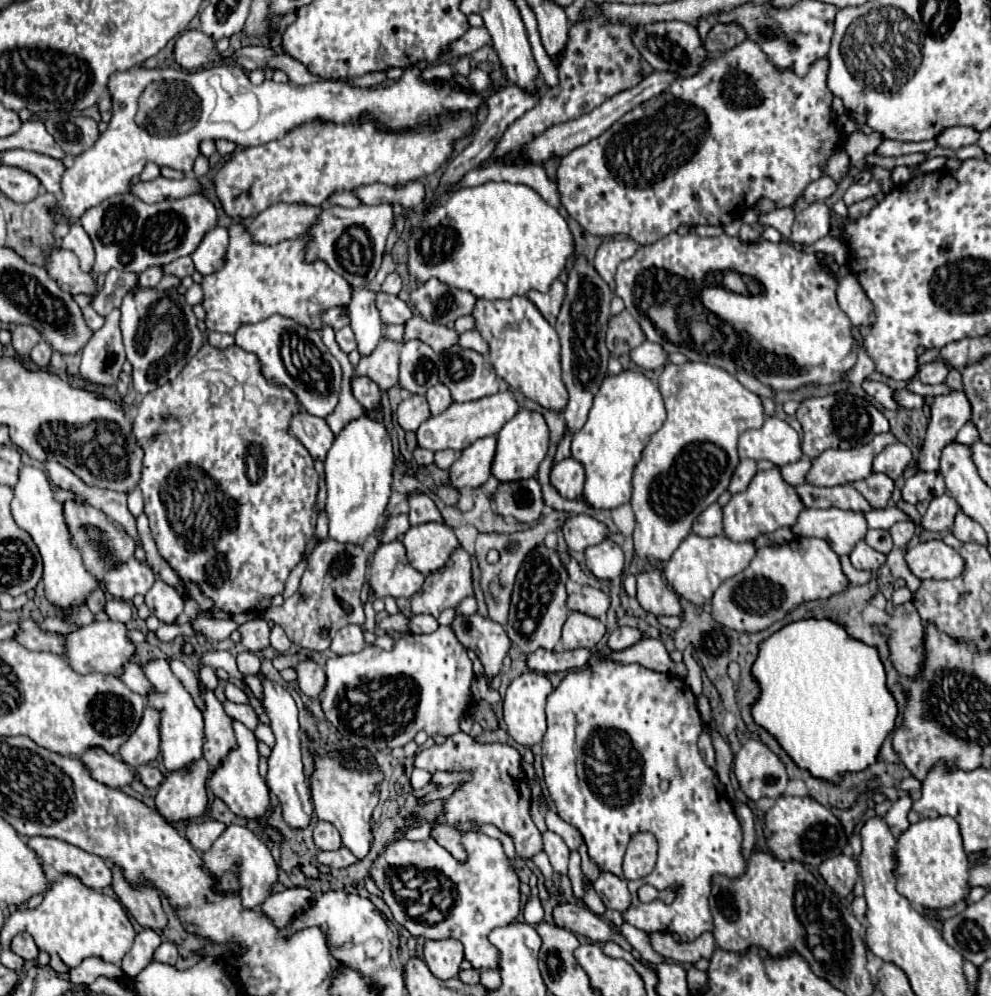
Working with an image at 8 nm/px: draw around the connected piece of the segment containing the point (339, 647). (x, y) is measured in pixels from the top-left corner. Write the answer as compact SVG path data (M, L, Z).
M359 625L343 627L331 643L331 651L337 655L359 653L363 647L365 647L365 639L363 639L363 629Z

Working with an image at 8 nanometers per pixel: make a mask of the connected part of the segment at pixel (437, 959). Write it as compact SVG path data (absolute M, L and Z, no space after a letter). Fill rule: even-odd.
M455 939L425 941L425 963L437 979L457 977L463 961L463 945Z

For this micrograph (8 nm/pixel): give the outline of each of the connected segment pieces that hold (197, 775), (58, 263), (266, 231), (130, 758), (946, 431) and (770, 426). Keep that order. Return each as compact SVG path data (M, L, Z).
M203 757L191 761L185 769L171 771L155 797L157 811L169 821L191 821L193 817L201 817L207 807L207 775L209 763Z
M55 249L47 263L49 275L59 283L59 287L71 295L83 293L93 297L97 293L97 279L91 273L79 269L75 261L71 261L71 251Z
M277 203L273 207L267 207L267 211L259 213L247 225L247 231L251 231L251 237L255 243L275 245L275 243L305 235L309 225L317 219L319 213L321 213L321 207Z
M145 709L143 719L135 733L121 745L119 755L129 767L141 767L159 755L159 713L155 709Z
M951 389L947 395L939 395L931 403L931 417L927 435L915 463L917 471L939 471L939 459L943 447L955 441L959 429L971 419L971 405L963 391Z
M767 417L761 429L745 431L739 437L739 459L767 459L777 467L797 461L803 453L797 453L797 431L791 429L779 417Z

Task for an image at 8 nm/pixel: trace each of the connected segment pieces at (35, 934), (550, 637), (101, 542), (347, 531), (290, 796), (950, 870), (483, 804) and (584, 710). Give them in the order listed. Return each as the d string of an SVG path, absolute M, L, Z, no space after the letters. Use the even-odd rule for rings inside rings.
M61 875L55 879L39 907L11 913L1 929L1 945L9 947L11 939L21 931L29 933L37 947L49 953L49 965L57 973L67 973L85 957L93 955L119 965L123 955L131 949L135 937L135 929L123 905L117 899L83 885L79 879L75 879L75 875Z
M545 545L535 547L527 559L523 561L515 589L513 589L513 599L511 599L511 611L509 611L509 623L505 625L505 631L525 655L535 653L537 649L547 649L555 651L559 639L561 639L561 627L569 615L565 607L565 581L567 573L561 565L561 559L553 549L547 549Z
M67 499L67 503L63 505L63 517L71 533L71 543L81 553L87 571L99 583L103 583L105 589L115 599L131 601L137 593L145 595L151 589L155 581L155 573L147 563L135 557L135 541L121 525L109 519L101 509L95 509L87 503L79 503L73 499Z
M363 413L361 417L349 421L341 429L341 433L335 437L325 457L325 481L327 481L325 511L329 515L331 539L339 543L361 545L365 537L375 533L389 503L393 465L395 455L391 447L391 437L377 417L373 417L371 413Z
M269 679L263 681L263 707L269 715L269 725L275 735L275 747L269 757L269 773L267 773L267 787L279 799L283 819L291 829L307 829L313 819L313 801L311 789L305 779L303 761L301 761L301 737L299 737L299 721L297 721L297 707L289 691L281 685L273 685Z
M951 817L923 819L911 825L897 839L897 891L911 901L911 905L941 909L953 907L963 901L969 891L969 859L963 851L963 837L959 831L959 823Z
M455 733L447 737L443 745L433 745L427 751L421 751L415 757L415 767L427 769L427 771L461 771L469 769L473 773L473 779L469 783L463 783L459 791L455 791L447 803L445 803L445 817L443 825L435 827L431 835L453 853L455 859L463 861L467 853L463 851L459 839L461 831L453 829L453 823L457 821L475 821L475 823L491 823L511 835L517 855L527 859L533 857L537 851L543 849L541 845L541 833L535 827L531 815L529 815L529 803L531 803L531 789L527 783L527 775L519 765L519 753L513 747L507 745L479 745L475 743L467 733Z
M595 663L583 671L568 672L549 695L547 733L543 735L543 771L549 795L559 817L581 831L589 857L601 871L623 877L621 863L631 835L649 831L657 837L657 865L651 875L629 881L633 903L623 917L647 933L677 933L681 941L695 941L705 931L713 931L713 917L709 911L711 875L737 879L747 869L747 863L741 857L743 831L733 805L727 795L723 795L715 771L705 765L697 751L697 737L701 731L703 723L695 707L695 697L683 679L667 673L655 673L641 665ZM663 779L671 781L667 791L661 791L659 787ZM645 883L653 885L657 891L679 883L681 891L671 905L665 905L661 899L641 903L637 899L637 889Z

